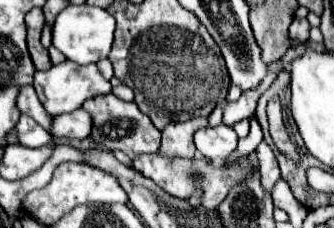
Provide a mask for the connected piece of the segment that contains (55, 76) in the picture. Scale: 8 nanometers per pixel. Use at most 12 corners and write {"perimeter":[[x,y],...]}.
{"perimeter":[[96,63],[36,71],[34,89],[54,117],[112,91]]}

